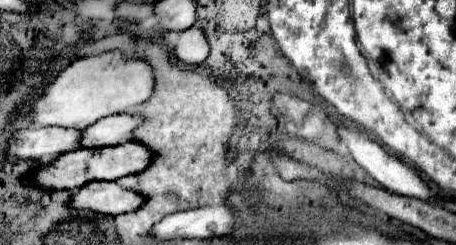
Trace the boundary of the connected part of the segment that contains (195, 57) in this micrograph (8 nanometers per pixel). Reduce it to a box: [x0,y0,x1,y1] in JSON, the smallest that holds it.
[176,27,210,65]

